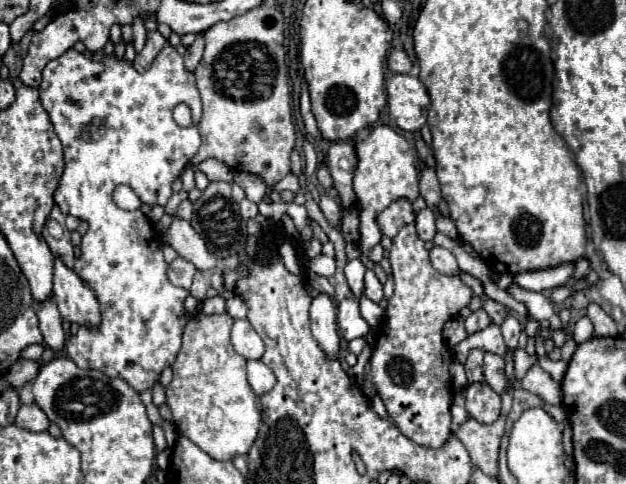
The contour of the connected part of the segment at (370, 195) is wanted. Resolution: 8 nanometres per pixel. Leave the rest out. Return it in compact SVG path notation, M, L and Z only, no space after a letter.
M388 125L374 127L366 139L356 143L356 153L358 153L358 167L354 173L354 191L358 195L358 207L360 207L360 233L362 233L360 249L362 253L368 253L382 239L376 225L376 215L382 209L386 209L394 199L404 197L414 201L420 195L418 167L410 143Z

